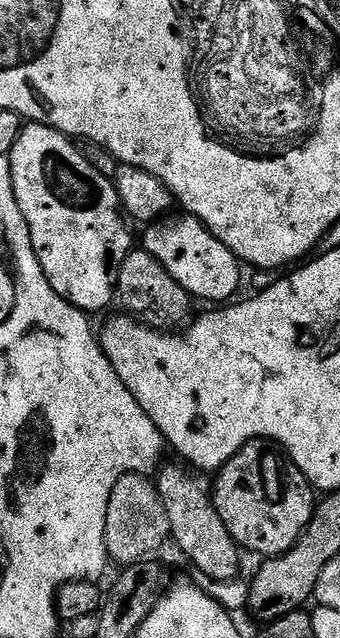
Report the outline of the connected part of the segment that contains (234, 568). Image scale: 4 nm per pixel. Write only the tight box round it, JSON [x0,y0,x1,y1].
[155,463,243,579]

